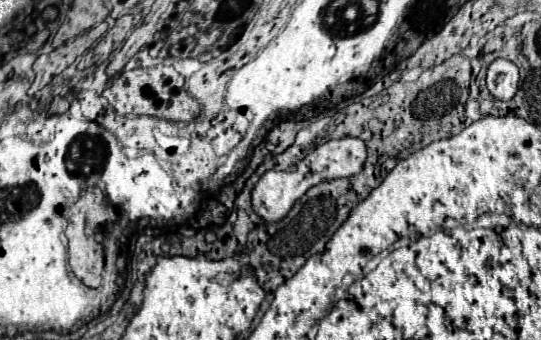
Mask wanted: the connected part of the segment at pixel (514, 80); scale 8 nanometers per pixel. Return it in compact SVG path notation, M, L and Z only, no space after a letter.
M496 59L487 69L486 87L496 101L510 101L520 82L519 69L506 59Z

